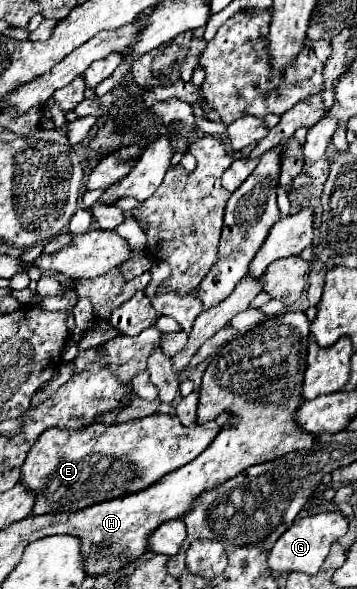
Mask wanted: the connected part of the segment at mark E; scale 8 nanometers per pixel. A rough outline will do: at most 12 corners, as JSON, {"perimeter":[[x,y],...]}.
{"perimeter":[[222,414],[44,430],[32,514],[140,492],[200,456]]}

